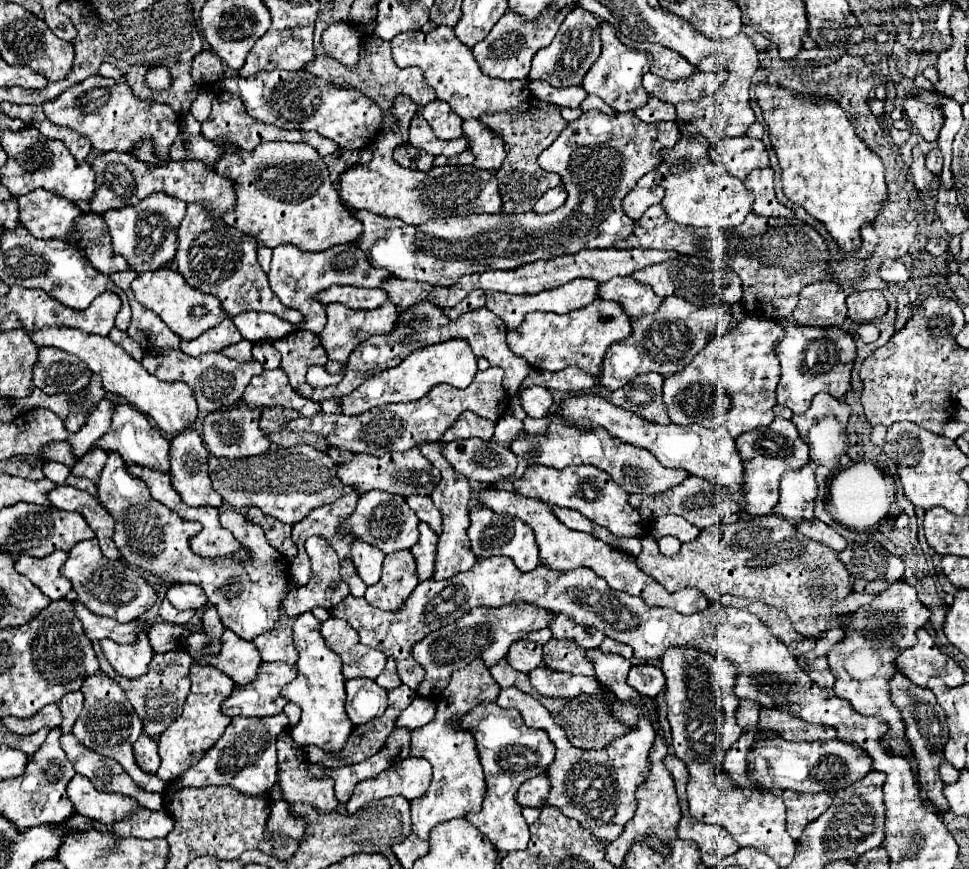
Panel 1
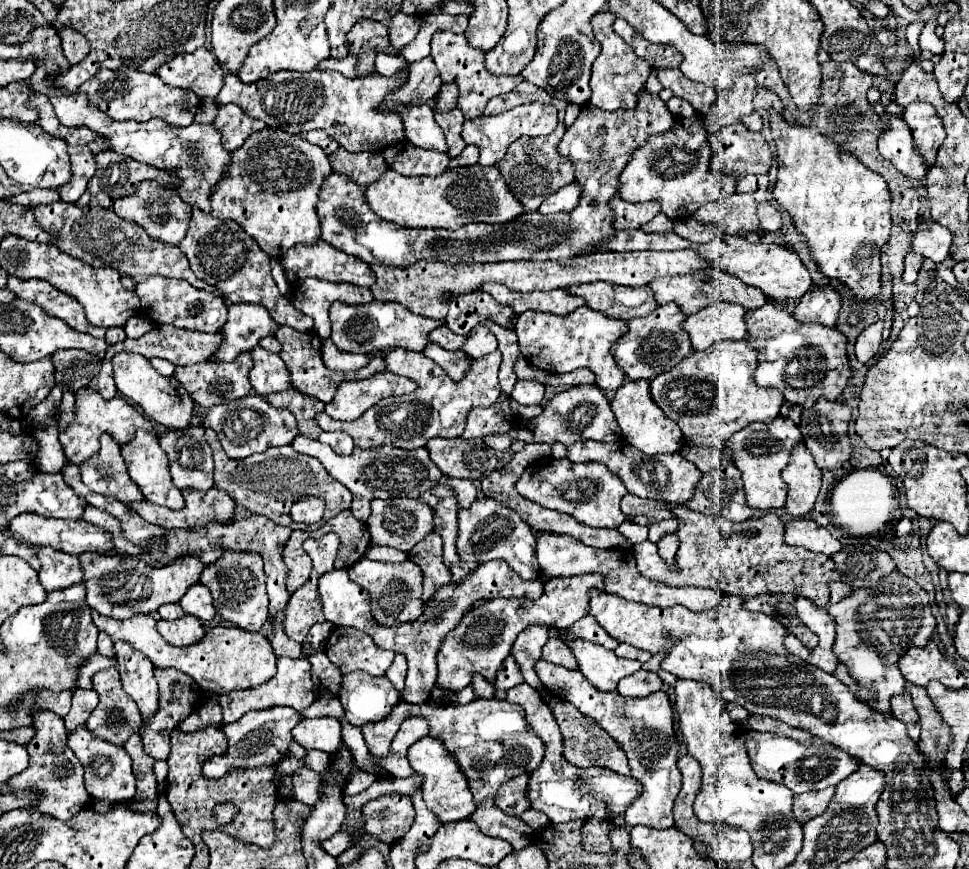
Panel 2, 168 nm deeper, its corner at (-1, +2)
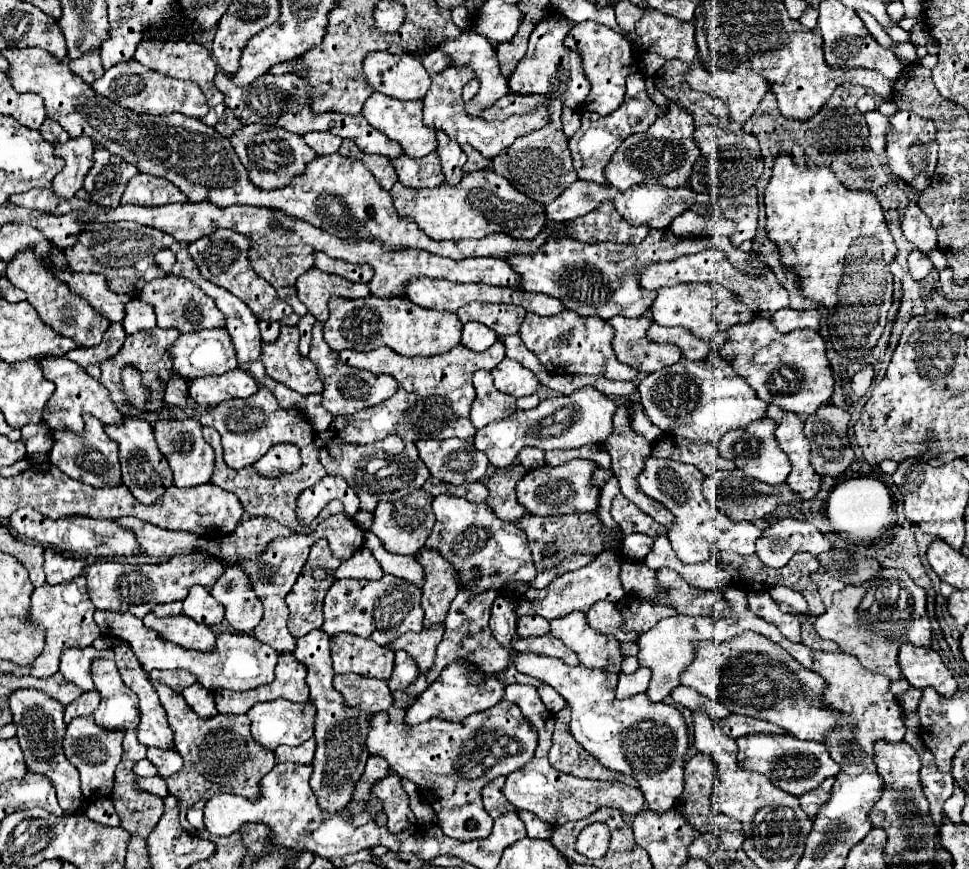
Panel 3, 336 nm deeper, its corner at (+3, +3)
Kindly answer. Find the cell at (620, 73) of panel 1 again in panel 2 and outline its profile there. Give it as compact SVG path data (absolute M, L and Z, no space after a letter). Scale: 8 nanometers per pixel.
M598 13L598 15L592 17L594 37L602 45L602 53L598 55L598 59L592 65L592 77L590 77L592 97L590 97L590 103L594 103L596 107L600 107L604 111L616 111L616 109L632 109L632 107L636 107L638 93L644 89L646 79L650 75L648 63L644 59L640 59L632 51L632 47L628 47L624 43L624 39L618 37L612 31L612 21L614 21L612 13Z

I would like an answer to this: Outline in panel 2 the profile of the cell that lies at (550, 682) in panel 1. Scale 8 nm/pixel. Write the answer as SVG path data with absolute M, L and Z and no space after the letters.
M544 659L534 665L534 671L552 695L570 701L574 707L578 707L580 713L596 719L596 723L624 747L630 761L632 777L644 787L640 799L636 799L624 813L626 827L634 827L640 823L652 825L656 829L666 829L674 825L672 807L682 785L682 775L676 767L678 741L672 729L672 707L668 695L664 691L656 691L646 697L624 697L618 691L600 691L590 685L580 671L570 671Z

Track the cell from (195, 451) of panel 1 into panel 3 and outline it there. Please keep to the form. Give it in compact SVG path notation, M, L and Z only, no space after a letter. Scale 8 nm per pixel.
M192 418L184 420L158 420L154 424L154 434L160 452L166 456L172 472L174 472L174 486L190 488L198 484L210 482L214 470L214 450L202 438L202 424Z

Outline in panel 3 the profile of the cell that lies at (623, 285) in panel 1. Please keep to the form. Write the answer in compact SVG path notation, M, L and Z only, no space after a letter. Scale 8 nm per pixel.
M650 230L648 238L640 246L628 244L584 244L574 238L546 238L546 242L534 254L508 254L504 262L516 270L520 276L520 290L540 292L550 298L558 298L566 310L574 310L580 316L598 316L602 320L610 320L612 316L640 318L644 316L652 302L656 300L656 292L650 292L640 286L640 274L648 264L656 262L672 262L684 254L696 254L712 246L722 250L726 258L734 266L746 266L750 260L748 252L734 248L726 236L714 236L708 240L702 238L678 238L670 230Z

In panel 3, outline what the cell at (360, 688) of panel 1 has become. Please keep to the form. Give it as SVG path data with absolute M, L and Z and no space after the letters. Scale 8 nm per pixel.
M356 674L350 676L334 676L334 688L344 694L344 700L348 706L368 710L368 712L380 712L388 710L392 706L392 692L388 690L386 682L372 680L372 678L362 678Z

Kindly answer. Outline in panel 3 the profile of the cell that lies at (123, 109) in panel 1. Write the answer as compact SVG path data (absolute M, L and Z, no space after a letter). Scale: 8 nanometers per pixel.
M128 60L128 62L120 62L120 64L112 66L110 70L104 72L104 76L100 80L96 80L92 84L92 88L96 90L96 94L108 96L108 98L112 98L112 102L120 102L120 106L124 106L124 108L154 114L154 116L180 112L180 114L186 114L192 118L202 118L210 110L206 104L206 96L200 90L200 86L196 86L196 82L170 78L166 74L160 74L156 70L142 66L136 60Z

